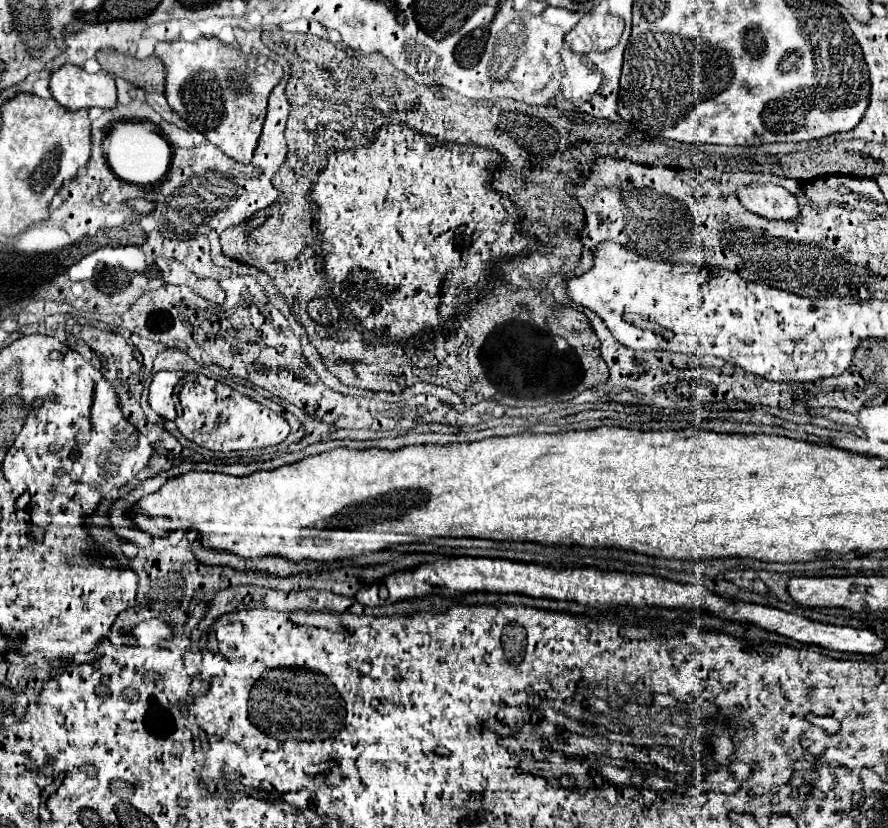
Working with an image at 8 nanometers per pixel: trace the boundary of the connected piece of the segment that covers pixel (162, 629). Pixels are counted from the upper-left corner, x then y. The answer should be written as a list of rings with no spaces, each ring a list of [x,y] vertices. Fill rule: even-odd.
[[[142,621],[134,629],[134,637],[138,645],[162,645],[172,639],[172,629],[164,621]]]

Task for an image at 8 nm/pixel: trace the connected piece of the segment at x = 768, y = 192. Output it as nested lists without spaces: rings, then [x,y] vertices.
[[[766,183],[766,185],[748,185],[738,187],[738,199],[752,213],[766,219],[794,221],[800,217],[800,205],[796,197],[784,187]]]

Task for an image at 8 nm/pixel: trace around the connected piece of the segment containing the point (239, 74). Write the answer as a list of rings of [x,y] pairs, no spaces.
[[[198,39],[194,43],[188,41],[164,41],[156,45],[156,57],[162,59],[166,67],[166,99],[170,107],[188,123],[190,129],[200,131],[208,141],[212,141],[218,149],[230,155],[234,161],[250,163],[256,143],[262,133],[262,123],[266,119],[266,105],[272,87],[282,79],[282,67],[268,57],[262,55],[246,55],[234,47],[228,47],[214,39]]]

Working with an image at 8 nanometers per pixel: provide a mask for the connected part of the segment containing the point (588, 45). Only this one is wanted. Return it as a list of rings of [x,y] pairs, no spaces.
[[[588,13],[566,35],[566,43],[574,53],[608,51],[620,41],[622,31],[624,31],[624,21],[620,17]]]

